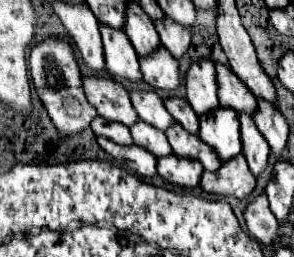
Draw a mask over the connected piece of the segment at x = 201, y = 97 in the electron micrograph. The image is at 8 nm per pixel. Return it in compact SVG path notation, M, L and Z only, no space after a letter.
M201 61L191 65L185 79L185 89L187 89L187 101L191 103L193 111L199 117L219 109L217 75L215 75L215 65L211 61Z

